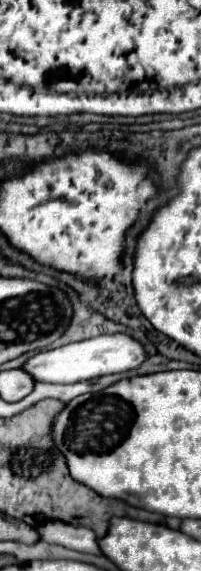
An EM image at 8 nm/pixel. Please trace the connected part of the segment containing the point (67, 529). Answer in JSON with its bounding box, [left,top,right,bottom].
[38,522,100,554]

